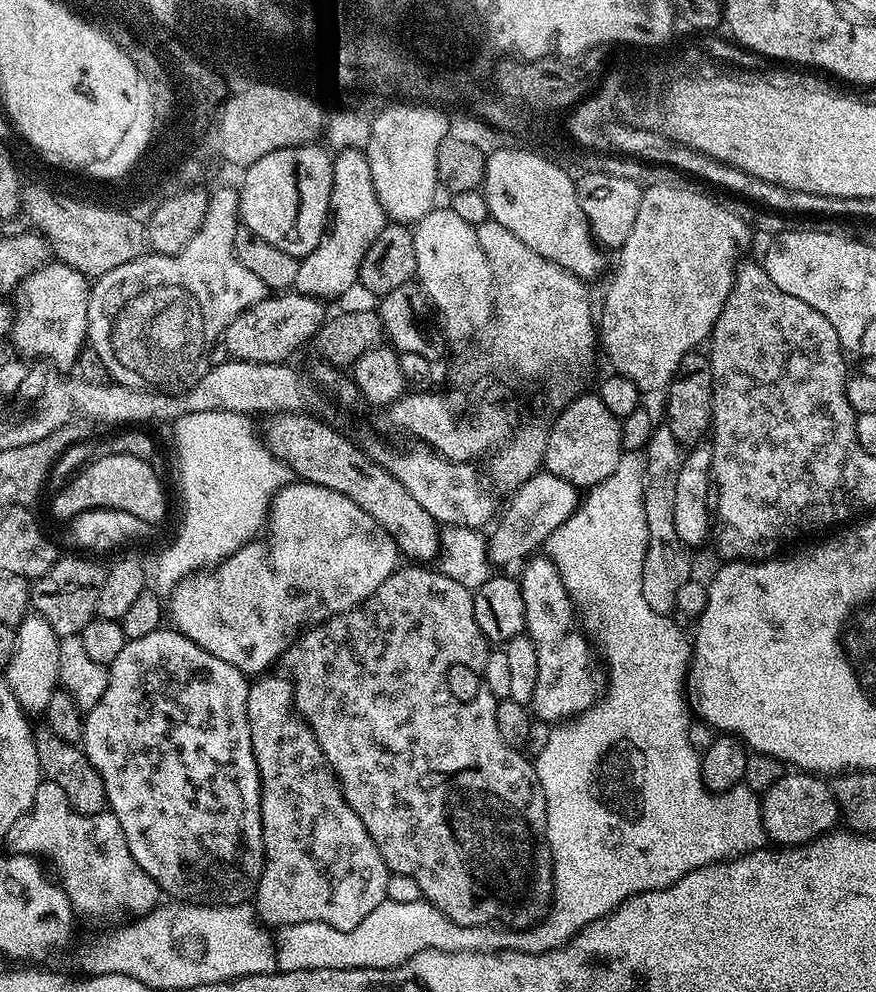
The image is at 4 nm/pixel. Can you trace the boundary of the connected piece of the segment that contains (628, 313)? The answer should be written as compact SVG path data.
M676 182L660 186L650 186L644 189L644 197L638 206L638 218L634 218L634 226L630 229L630 234L626 234L626 242L618 250L620 261L616 264L616 273L612 276L612 281L608 284L608 293L604 296L604 305L598 308L598 344L608 355L608 360L613 364L615 375L630 378L634 386L640 388L641 393L667 389L668 385L676 379L680 372L682 358L688 352L697 351L711 337L714 322L718 322L718 314L722 314L722 306L732 289L732 278L738 267L736 260L736 240L744 244L748 240L749 221L744 220L736 210L728 209L726 205L719 204L716 200L711 200L704 192L695 192L692 188L679 188Z

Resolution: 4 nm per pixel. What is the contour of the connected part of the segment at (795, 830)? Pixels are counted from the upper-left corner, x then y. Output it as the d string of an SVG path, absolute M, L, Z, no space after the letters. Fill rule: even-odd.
M785 774L778 778L776 784L770 786L763 792L760 801L760 809L762 810L762 822L764 830L769 841L777 840L775 843L780 846L799 846L808 844L815 840L818 836L826 836L833 831L834 826L839 825L842 820L840 804L836 801L836 795L832 792L831 783L825 782L823 779L817 778L812 774Z

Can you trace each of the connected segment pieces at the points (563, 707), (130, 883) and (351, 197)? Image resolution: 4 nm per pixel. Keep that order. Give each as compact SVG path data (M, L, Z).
M536 554L523 568L524 576L519 581L522 602L526 602L526 635L533 640L534 650L538 650L538 682L534 685L530 711L535 719L552 726L581 716L591 708L604 695L606 672L600 666L592 668L593 645L578 627L577 609L554 562L547 555Z
M44 778L38 786L38 794L26 814L10 826L7 851L12 854L27 854L45 861L53 860L60 867L58 883L68 895L72 910L77 917L112 916L115 912L136 912L132 914L147 914L161 903L160 887L134 862L134 854L130 854L130 846L126 846L126 834L122 834L122 826L116 815L110 810L95 812L89 816L78 814L70 806L66 794L62 794L62 786L58 782Z
M359 148L336 152L332 161L332 207L328 227L315 250L300 260L295 291L303 296L315 296L317 300L331 302L335 296L344 296L352 287L355 289L360 278L362 258L366 250L370 250L370 242L374 242L374 238L382 234L389 222L387 214L382 210L382 202L378 202L378 194L374 194L374 178L370 178L370 162L367 155Z

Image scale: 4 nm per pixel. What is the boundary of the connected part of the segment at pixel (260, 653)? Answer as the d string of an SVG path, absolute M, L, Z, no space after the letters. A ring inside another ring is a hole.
M290 482L285 488L280 489L272 500L272 506L268 509L266 535L263 538L251 540L248 544L243 544L236 553L227 556L224 561L215 565L211 570L194 572L180 581L175 588L171 589L172 601L167 601L166 608L170 613L170 620L172 616L171 623L176 631L193 640L198 646L202 646L202 650L214 654L214 658L222 658L222 662L230 662L230 666L234 666L245 674L264 674L271 669L268 667L275 660L277 663L283 657L286 649L295 642L301 632L311 628L313 624L321 624L322 621L328 620L332 616L349 612L350 609L358 607L363 600L370 598L370 594L374 594L378 590L378 586L382 586L382 582L386 582L386 578L390 578L390 574L396 571L401 560L402 553L396 547L394 538L390 538L390 534L386 534L386 530L382 530L382 526L378 526L378 522L374 522L374 518L370 514L366 514L366 510L362 510L362 506L358 506L358 502L350 502L350 498L346 494L338 494L334 490L328 490L326 486Z

